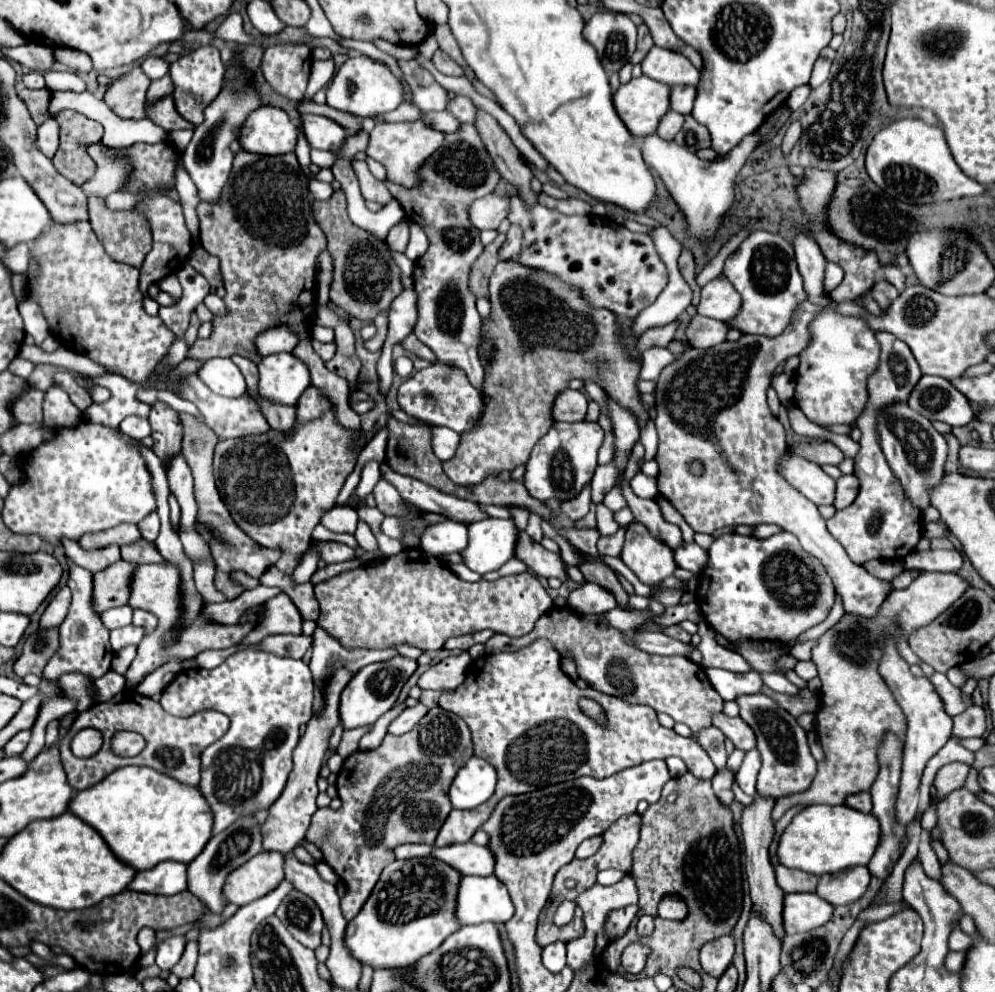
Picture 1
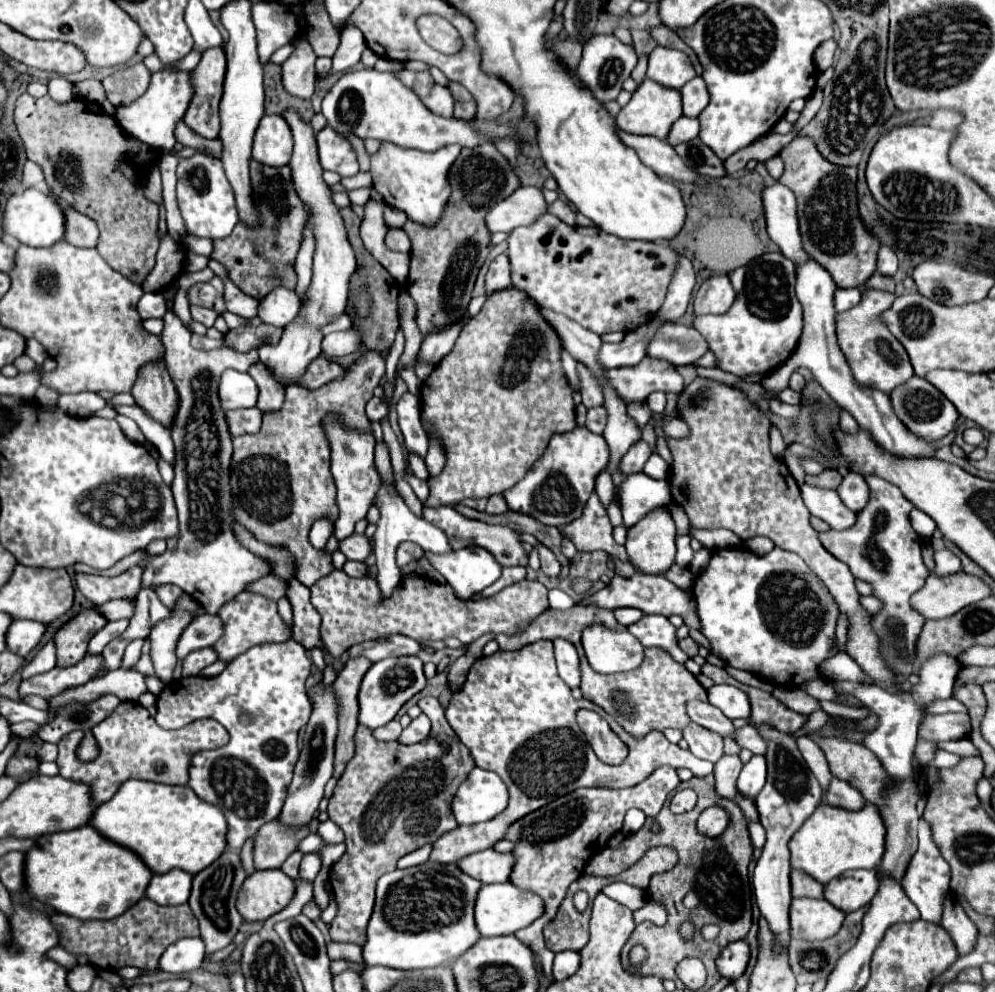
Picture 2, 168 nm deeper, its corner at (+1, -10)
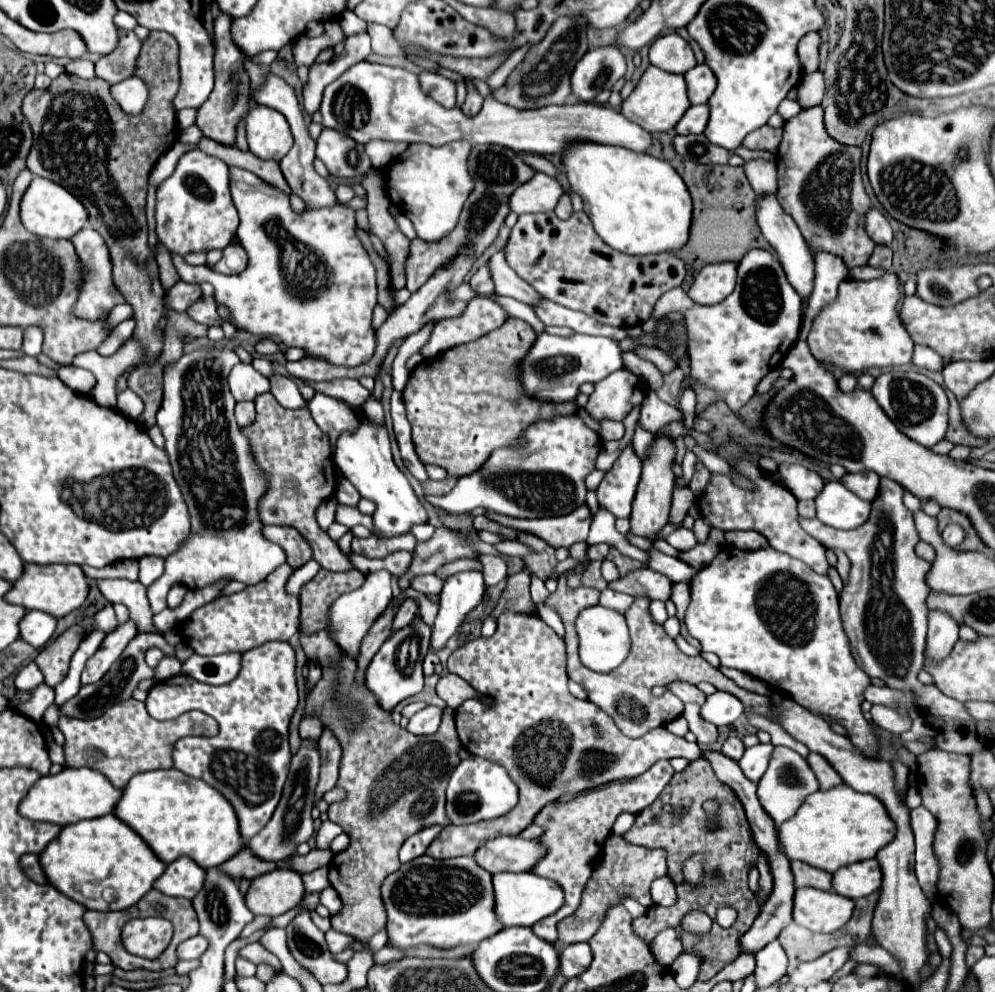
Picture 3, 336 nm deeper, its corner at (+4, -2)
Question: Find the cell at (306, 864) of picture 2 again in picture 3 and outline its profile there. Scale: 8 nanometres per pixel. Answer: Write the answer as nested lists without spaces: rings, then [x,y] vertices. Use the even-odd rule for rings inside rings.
[[[331,820],[323,822],[321,828],[319,828],[319,832],[317,832],[317,836],[315,836],[319,848],[327,848],[327,846],[333,842],[333,838],[339,836],[341,832],[343,832],[343,828],[341,828],[339,824],[335,824],[335,822],[331,822]]]

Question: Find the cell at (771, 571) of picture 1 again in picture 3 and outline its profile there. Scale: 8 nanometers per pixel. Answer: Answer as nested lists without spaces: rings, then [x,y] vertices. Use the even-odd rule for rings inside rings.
[[[725,546],[715,560],[691,580],[691,604],[683,622],[689,634],[701,642],[703,652],[715,652],[719,656],[721,666],[751,674],[767,682],[773,690],[787,694],[799,706],[833,718],[847,730],[847,738],[863,756],[879,758],[879,738],[861,712],[863,692],[871,680],[855,664],[849,638],[839,618],[839,596],[827,576],[813,572],[801,560],[777,552],[771,546],[751,552]]]

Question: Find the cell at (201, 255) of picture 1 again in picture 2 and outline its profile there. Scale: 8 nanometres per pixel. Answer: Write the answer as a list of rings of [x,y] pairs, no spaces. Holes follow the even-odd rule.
[[[214,276],[212,280],[202,282],[202,284],[194,284],[190,288],[188,296],[190,296],[190,304],[198,304],[198,306],[204,306],[204,308],[214,308],[220,314],[226,312],[226,304],[224,304],[224,282],[222,282],[220,276]]]

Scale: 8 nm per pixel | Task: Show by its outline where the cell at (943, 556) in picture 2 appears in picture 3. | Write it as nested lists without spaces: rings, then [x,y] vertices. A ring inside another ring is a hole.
[[[947,524],[945,530],[941,532],[941,538],[945,540],[947,546],[957,548],[965,540],[965,530],[959,524]]]

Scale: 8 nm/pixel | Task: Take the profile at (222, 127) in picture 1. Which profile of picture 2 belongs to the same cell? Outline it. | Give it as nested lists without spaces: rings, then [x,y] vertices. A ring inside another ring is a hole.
[[[194,156],[180,160],[178,170],[178,206],[186,222],[186,232],[202,238],[226,238],[238,222],[238,210],[234,202],[232,186],[224,174],[224,166],[212,156]]]

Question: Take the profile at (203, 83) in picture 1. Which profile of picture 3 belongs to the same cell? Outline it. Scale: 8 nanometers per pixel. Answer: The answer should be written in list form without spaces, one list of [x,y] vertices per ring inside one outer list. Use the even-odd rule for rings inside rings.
[[[221,12],[215,18],[215,88],[209,100],[199,108],[197,126],[203,130],[203,136],[215,140],[223,146],[233,146],[237,138],[237,126],[249,110],[249,74],[243,68],[245,54],[231,38],[231,22],[233,18]]]

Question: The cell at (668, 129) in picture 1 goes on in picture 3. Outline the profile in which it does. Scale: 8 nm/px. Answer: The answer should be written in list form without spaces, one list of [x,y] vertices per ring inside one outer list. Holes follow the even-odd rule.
[[[691,106],[683,118],[679,120],[679,124],[675,126],[677,134],[701,134],[705,130],[709,122],[709,106]]]

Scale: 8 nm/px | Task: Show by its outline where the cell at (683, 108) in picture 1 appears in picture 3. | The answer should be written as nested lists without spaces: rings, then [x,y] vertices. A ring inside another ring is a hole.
[[[699,64],[689,72],[685,72],[685,80],[687,80],[687,92],[691,104],[707,104],[707,100],[711,98],[717,86],[717,78],[713,70],[707,64]]]

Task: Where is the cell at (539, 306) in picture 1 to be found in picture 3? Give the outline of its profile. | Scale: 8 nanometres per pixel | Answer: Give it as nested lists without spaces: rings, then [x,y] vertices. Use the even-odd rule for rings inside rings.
[[[509,318],[507,324],[497,328],[495,332],[489,332],[487,336],[481,336],[479,340],[463,346],[455,346],[439,356],[423,360],[407,380],[407,386],[403,390],[403,402],[407,410],[407,420],[413,426],[413,446],[423,464],[435,464],[449,472],[449,476],[465,476],[467,472],[475,472],[483,460],[487,460],[487,454],[491,454],[495,448],[515,444],[519,440],[519,434],[527,424],[551,418],[551,416],[569,416],[575,414],[573,404],[541,404],[535,398],[529,398],[523,394],[517,378],[517,364],[527,354],[527,348],[531,348],[535,340],[535,330],[517,318]]]

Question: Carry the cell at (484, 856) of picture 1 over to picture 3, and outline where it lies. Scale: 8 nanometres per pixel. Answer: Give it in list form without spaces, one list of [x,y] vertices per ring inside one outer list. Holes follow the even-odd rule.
[[[499,836],[497,840],[489,840],[475,852],[475,860],[481,868],[485,868],[491,874],[497,872],[529,872],[543,856],[547,850],[539,844],[539,840],[525,840],[521,836]]]

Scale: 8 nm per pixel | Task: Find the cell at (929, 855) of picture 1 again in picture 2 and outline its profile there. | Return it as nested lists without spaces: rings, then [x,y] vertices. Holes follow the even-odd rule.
[[[950,894],[944,896],[944,910],[942,910],[940,924],[946,928],[946,932],[950,932],[960,956],[968,954],[974,948],[978,928],[966,916],[966,912],[958,904],[958,900],[954,900],[954,896],[950,896]]]

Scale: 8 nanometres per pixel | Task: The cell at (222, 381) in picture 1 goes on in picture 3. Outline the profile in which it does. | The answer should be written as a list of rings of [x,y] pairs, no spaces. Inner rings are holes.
[[[237,364],[229,374],[229,388],[237,402],[255,400],[259,394],[269,392],[269,378],[259,374],[251,364]]]

